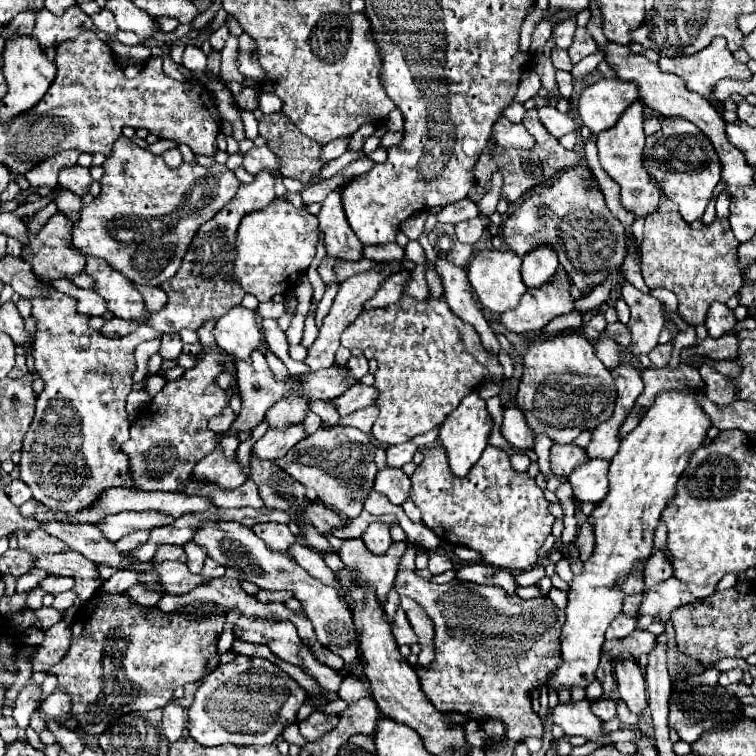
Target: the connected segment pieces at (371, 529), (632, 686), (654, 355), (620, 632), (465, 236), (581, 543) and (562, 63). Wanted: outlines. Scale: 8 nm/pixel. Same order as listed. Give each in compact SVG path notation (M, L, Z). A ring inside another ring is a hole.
M371 523L367 529L365 529L365 533L363 533L363 543L367 545L367 549L369 551L373 551L375 555L381 555L381 553L385 553L387 549L389 549L389 545L393 543L393 539L391 539L391 535L389 535L389 525L385 525L385 523Z
M629 659L615 663L615 679L619 695L627 703L629 711L641 715L647 709L647 695L645 695L645 679L639 665Z
M665 343L665 345L657 345L651 353L649 353L649 359L653 361L655 367L667 367L669 363L669 357L671 357L671 351L673 351L673 343Z
M621 613L617 619L613 619L611 627L607 629L607 639L621 639L621 637L627 637L629 633L635 631L635 625L637 625L637 619L635 617L627 617L625 613Z
M479 217L475 219L469 219L469 221L461 221L455 225L455 235L461 243L477 243L479 237L483 235L483 221Z
M586 521L580 527L576 539L576 544L580 553L579 558L582 562L587 561L587 559L589 559L589 557L591 556L594 543L595 538L593 535L593 529L591 527L591 524L588 521Z
M553 49L551 61L553 61L555 69L563 69L563 71L571 71L571 69L573 69L573 65L571 65L571 61L569 61L569 55L567 55L567 51L563 51L563 49Z

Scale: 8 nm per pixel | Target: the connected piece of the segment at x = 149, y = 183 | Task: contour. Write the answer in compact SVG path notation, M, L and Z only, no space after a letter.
M123 135L115 141L103 169L105 175L101 179L101 195L89 205L83 205L81 219L73 227L73 245L85 255L105 259L115 271L123 273L137 285L159 287L163 281L171 279L177 273L197 229L219 213L219 209L233 199L239 187L235 173L225 165L213 163L211 167L201 167L199 163L181 163L179 167L171 169L161 155L153 155L151 151L137 147Z

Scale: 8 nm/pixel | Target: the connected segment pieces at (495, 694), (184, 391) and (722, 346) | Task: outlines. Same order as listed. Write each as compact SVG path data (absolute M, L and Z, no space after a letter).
M399 571L395 579L399 595L415 599L431 617L435 625L435 661L431 667L415 667L421 689L441 713L461 713L467 719L485 721L495 719L505 725L507 739L521 743L527 737L541 737L543 727L531 709L529 693L547 685L551 673L561 665L559 635L563 627L565 611L559 609L549 597L521 599L505 593L501 587L477 585L453 579L445 585L435 585L421 579L415 571Z
M215 349L211 355L199 355L199 365L185 371L177 381L167 381L167 385L153 397L147 407L153 411L143 411L131 425L131 439L123 445L131 459L131 473L135 485L145 491L177 491L179 483L193 473L197 461L209 455L217 447L215 433L207 429L207 421L219 415L227 405L227 395L215 385L219 371L219 359L231 359L223 351Z
M725 333L719 339L705 337L697 347L683 349L680 356L680 363L686 364L687 359L694 355L707 355L709 359L733 359L737 355L737 335Z

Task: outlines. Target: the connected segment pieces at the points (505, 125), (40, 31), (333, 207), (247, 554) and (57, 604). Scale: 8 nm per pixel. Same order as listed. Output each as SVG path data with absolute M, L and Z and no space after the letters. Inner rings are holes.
M499 117L495 121L491 137L501 147L531 149L531 145L535 145L533 137L527 133L527 129L523 127L523 123L511 123L507 117Z
M77 5L69 7L61 17L51 15L47 9L37 11L37 25L33 37L39 39L41 47L57 47L65 39L75 39L75 35L91 31L91 17L85 15Z
M331 191L321 203L321 211L317 215L319 231L323 233L323 245L327 249L317 273L325 285L337 283L335 261L359 261L363 257L363 243L359 243L349 227L339 203L339 195L341 191Z
M203 523L193 537L195 543L203 545L213 561L225 567L225 577L233 577L239 581L251 581L261 589L277 591L285 589L291 591L293 597L301 603L303 613L313 623L317 641L331 649L335 655L343 657L347 665L351 665L357 659L359 651L359 639L353 629L351 613L345 605L345 601L339 597L337 589L321 583L319 579L311 577L303 567L299 567L287 553L271 551L253 531L251 527L239 525L239 523Z
M71 589L71 591L67 591L67 593L59 593L59 595L55 595L55 601L53 601L53 607L55 609L61 609L61 611L67 611L71 605L73 605L73 601L75 601L75 591Z

